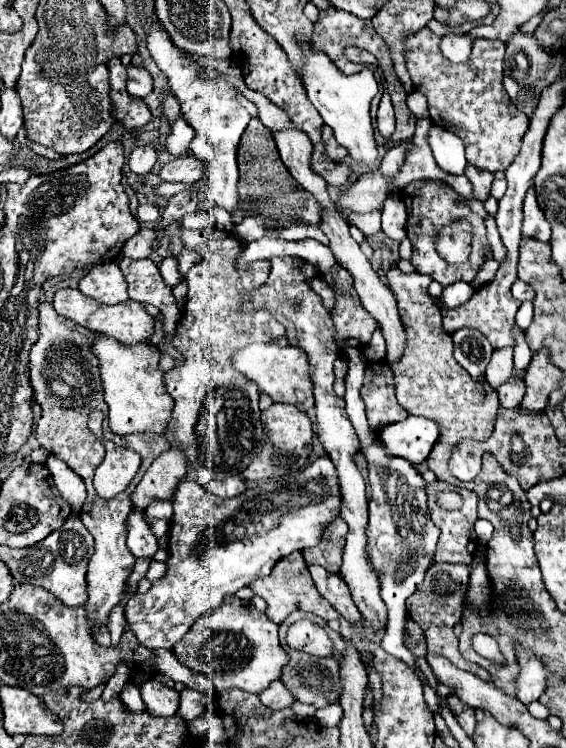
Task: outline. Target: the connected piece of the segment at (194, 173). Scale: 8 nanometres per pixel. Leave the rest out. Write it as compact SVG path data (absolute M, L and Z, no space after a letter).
M184 156L176 158L174 162L168 162L160 168L158 178L164 182L184 182L184 184L194 184L200 180L206 172L206 162L194 156Z

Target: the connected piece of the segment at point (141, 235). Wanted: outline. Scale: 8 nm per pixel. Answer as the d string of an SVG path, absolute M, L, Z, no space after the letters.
M140 228L140 232L126 242L124 252L128 256L132 256L132 258L138 260L138 258L146 258L156 244L158 244L156 232L154 230L148 230L148 228Z

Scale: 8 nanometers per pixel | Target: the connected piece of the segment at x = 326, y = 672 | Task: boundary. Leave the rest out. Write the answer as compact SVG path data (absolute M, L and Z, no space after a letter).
M324 620L318 626L326 626L330 640L334 642L334 656L320 658L318 662L290 662L286 664L280 680L298 702L324 708L332 702L338 702L340 682L338 682L338 654L344 650L344 640L338 632L330 630Z

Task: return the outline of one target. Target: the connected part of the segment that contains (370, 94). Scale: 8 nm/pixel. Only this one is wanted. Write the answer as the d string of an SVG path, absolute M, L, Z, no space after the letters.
M312 46L306 48L306 66L304 66L304 86L314 108L320 112L326 126L332 128L336 142L348 150L350 160L364 172L378 170L380 150L374 140L374 128L370 120L370 102L378 92L378 82L370 68L364 68L358 74L342 74L322 52L316 52Z

